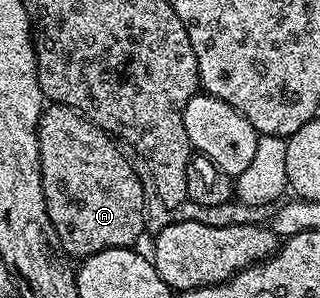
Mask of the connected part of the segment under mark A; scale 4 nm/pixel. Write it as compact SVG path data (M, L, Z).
M56 103L50 104L41 114L37 124L37 142L41 156L41 190L47 215L66 254L70 258L84 259L104 249L136 246L137 236L145 229L145 189L132 163L125 158L126 150L83 114Z

